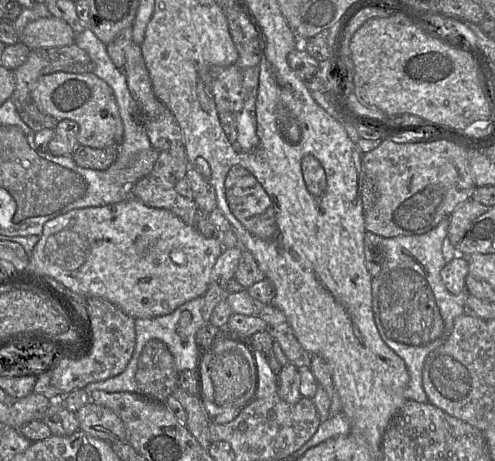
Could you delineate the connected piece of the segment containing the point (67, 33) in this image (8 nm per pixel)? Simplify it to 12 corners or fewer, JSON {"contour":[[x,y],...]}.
{"contour":[[49,16],[29,22],[19,42],[33,50],[68,46],[76,33]]}

